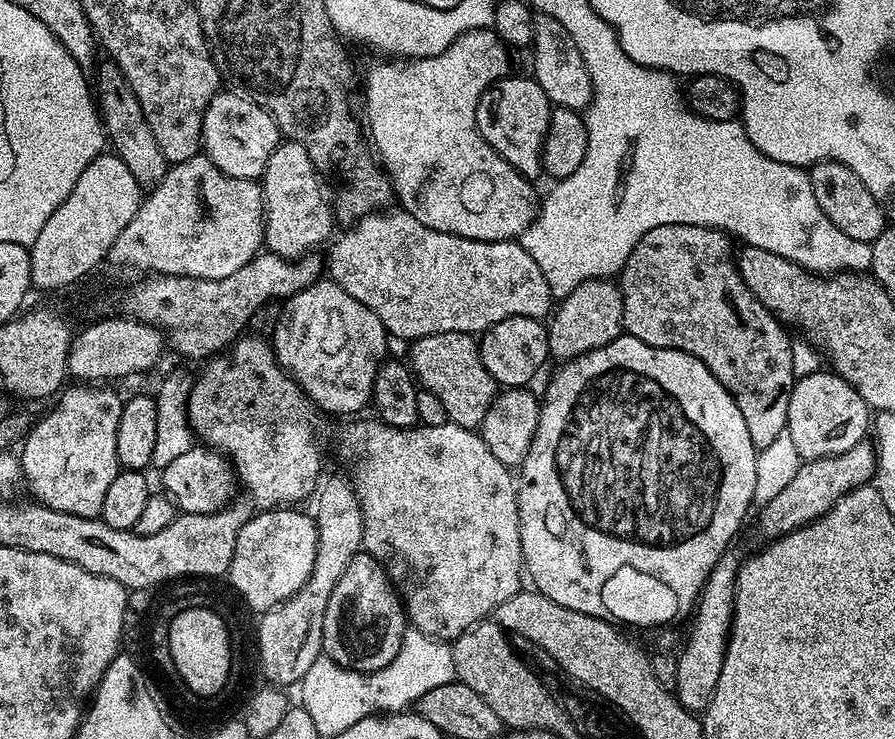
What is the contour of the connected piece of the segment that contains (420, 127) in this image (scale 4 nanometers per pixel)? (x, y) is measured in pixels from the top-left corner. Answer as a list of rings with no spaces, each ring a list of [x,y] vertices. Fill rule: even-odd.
[[[479,28],[462,33],[446,51],[437,56],[427,56],[421,60],[392,58],[387,61],[389,64],[376,64],[369,70],[368,77],[364,80],[364,112],[368,115],[367,131],[368,128],[372,131],[371,147],[384,171],[388,173],[388,179],[392,182],[392,191],[398,204],[400,200],[399,207],[408,215],[418,218],[418,222],[422,222],[422,226],[471,240],[516,240],[536,218],[538,196],[536,200],[536,192],[532,189],[533,181],[529,177],[523,176],[518,170],[514,170],[514,166],[510,166],[508,160],[502,159],[485,142],[476,125],[476,107],[480,101],[480,95],[484,93],[485,88],[495,84],[505,75],[504,63],[508,60],[507,51],[509,52],[509,49],[504,41],[496,35],[492,28]]]

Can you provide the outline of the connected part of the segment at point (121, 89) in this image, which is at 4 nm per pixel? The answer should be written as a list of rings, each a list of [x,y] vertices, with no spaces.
[[[111,62],[102,64],[95,69],[94,84],[98,89],[98,111],[104,135],[110,141],[111,151],[122,158],[122,162],[126,162],[126,167],[130,169],[130,174],[134,174],[141,189],[151,190],[158,182],[162,182],[170,165],[162,150],[158,150],[158,142],[154,142],[154,134],[150,134],[146,114],[142,114],[142,106],[138,106],[138,98],[134,98],[134,90],[130,90],[122,70],[118,70],[118,66]]]

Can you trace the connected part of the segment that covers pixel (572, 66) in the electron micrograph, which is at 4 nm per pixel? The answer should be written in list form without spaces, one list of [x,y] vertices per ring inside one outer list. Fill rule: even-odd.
[[[543,14],[532,17],[534,34],[530,45],[532,52],[531,75],[542,86],[546,98],[557,108],[587,108],[592,99],[592,83],[590,74],[586,70],[586,62],[582,62],[582,54],[578,54],[578,46],[574,46],[574,38],[566,34],[566,26],[554,18]]]

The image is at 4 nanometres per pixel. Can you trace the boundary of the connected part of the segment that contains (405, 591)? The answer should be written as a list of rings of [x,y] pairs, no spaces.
[[[356,418],[344,428],[344,433],[340,436],[340,452],[349,460],[352,466],[352,476],[350,475],[350,483],[352,489],[356,491],[356,497],[360,503],[362,510],[362,522],[364,523],[364,542],[362,545],[363,551],[367,552],[369,556],[374,557],[379,564],[384,567],[388,574],[388,579],[392,581],[393,588],[396,589],[411,627],[417,628],[422,634],[434,637],[435,640],[442,640],[445,642],[455,642],[459,636],[468,629],[473,628],[475,624],[479,624],[481,620],[489,619],[495,613],[498,606],[502,606],[502,602],[506,602],[506,598],[514,598],[514,594],[518,594],[522,590],[520,584],[520,576],[522,580],[522,573],[525,571],[524,555],[522,554],[522,546],[520,545],[520,515],[518,514],[518,502],[516,501],[516,490],[518,487],[517,481],[514,479],[513,473],[502,462],[498,462],[498,458],[494,458],[494,454],[490,454],[490,446],[486,446],[486,442],[480,437],[479,431],[471,428],[463,428],[454,423],[443,424],[442,426],[417,426],[414,428],[395,428],[389,424],[384,423],[379,418],[371,418],[372,420],[360,420],[364,418]]]

